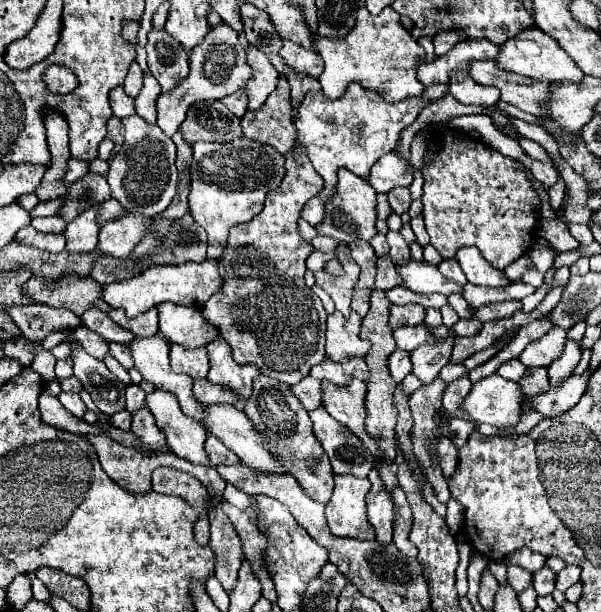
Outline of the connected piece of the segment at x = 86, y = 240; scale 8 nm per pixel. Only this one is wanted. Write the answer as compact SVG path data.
M109 198L103 204L95 204L89 210L81 212L71 224L65 228L65 248L67 252L93 252L97 248L97 236L99 228L107 220L115 220L119 216L125 216L125 208Z

